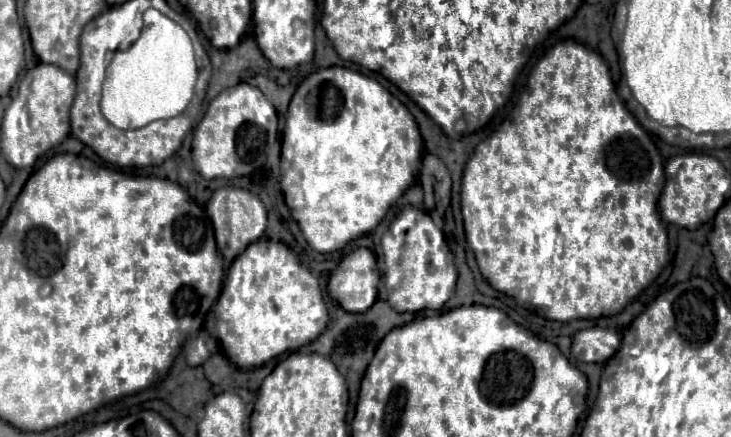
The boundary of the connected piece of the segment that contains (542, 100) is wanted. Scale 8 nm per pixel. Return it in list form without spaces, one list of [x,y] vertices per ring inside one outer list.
[[[572,39],[558,42],[537,62],[513,113],[515,118],[505,119],[489,138],[485,138],[477,146],[473,158],[465,164],[465,176],[461,182],[461,212],[465,222],[465,236],[467,236],[467,244],[475,252],[483,278],[495,290],[509,294],[523,308],[549,320],[569,322],[579,318],[587,320],[587,318],[619,314],[629,302],[633,302],[633,298],[637,298],[659,276],[659,272],[665,266],[667,230],[657,214],[657,200],[663,190],[665,172],[655,142],[637,124],[633,114],[625,108],[625,104],[617,96],[609,68],[603,62],[603,58],[591,48]]]

